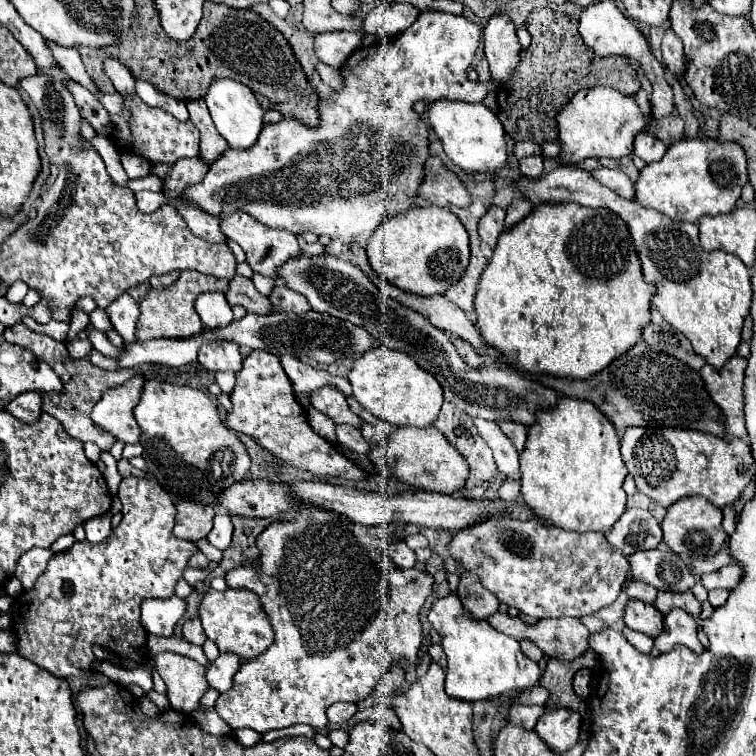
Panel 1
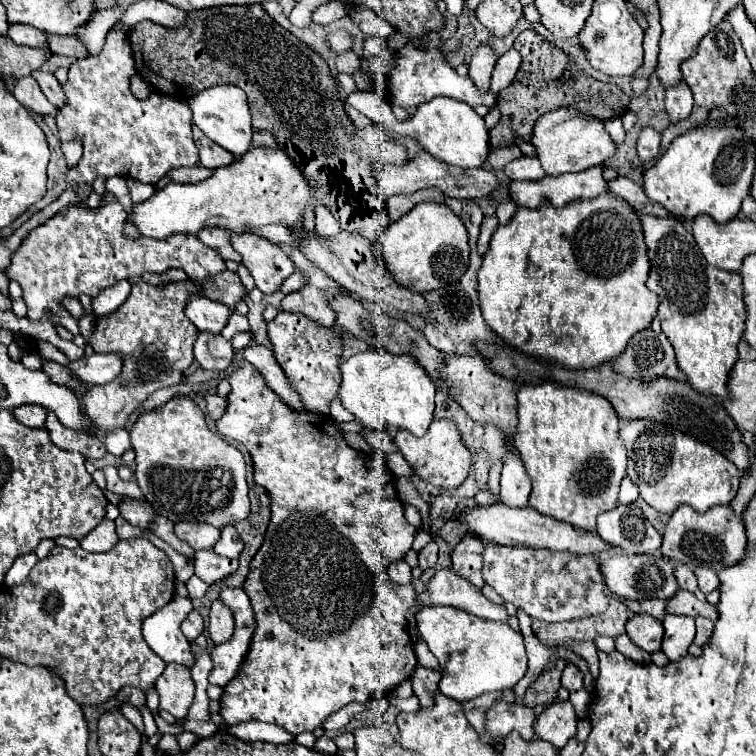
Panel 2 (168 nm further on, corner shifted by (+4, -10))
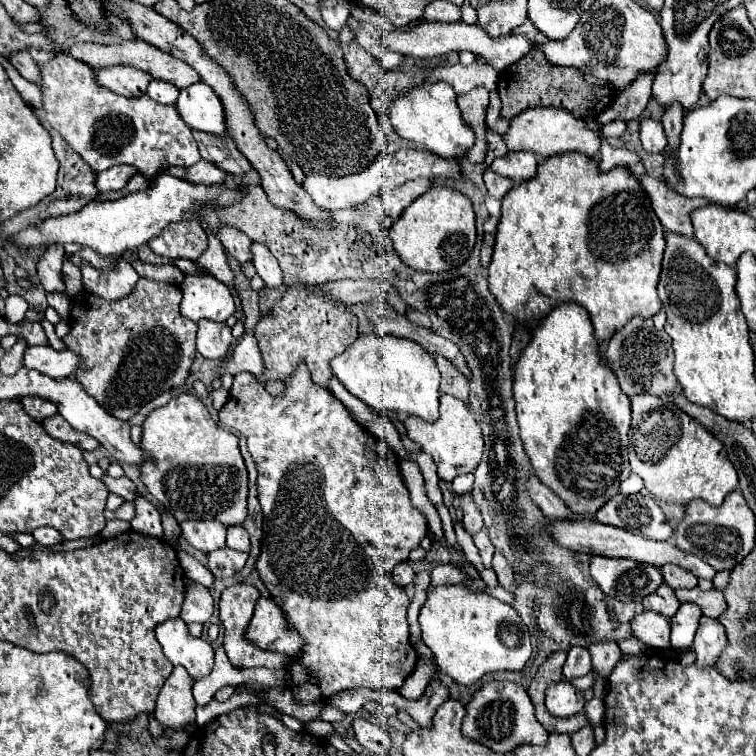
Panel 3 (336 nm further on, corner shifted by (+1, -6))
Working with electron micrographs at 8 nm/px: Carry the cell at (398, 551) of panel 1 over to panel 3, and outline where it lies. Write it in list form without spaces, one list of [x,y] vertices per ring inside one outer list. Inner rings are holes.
[[[401,562],[401,564],[397,564],[397,566],[393,568],[393,582],[395,582],[397,586],[405,588],[407,584],[413,582],[413,578],[415,578],[415,572],[413,572],[413,568],[411,568],[409,562]]]

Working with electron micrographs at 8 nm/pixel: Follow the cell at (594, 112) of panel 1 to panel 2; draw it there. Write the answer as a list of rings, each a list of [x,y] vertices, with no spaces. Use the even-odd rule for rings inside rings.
[[[558,108],[536,120],[532,144],[536,146],[538,160],[548,176],[560,176],[566,172],[582,172],[592,166],[602,166],[616,152],[616,144],[604,128],[604,122],[578,112],[574,108]]]

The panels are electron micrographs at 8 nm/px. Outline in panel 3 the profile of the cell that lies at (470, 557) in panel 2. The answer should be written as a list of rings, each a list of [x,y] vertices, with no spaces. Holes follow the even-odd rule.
[[[467,492],[467,494],[461,494],[461,510],[463,510],[463,526],[465,530],[469,530],[471,534],[479,532],[483,528],[483,518],[481,518],[481,512],[477,508],[477,504],[473,502],[473,496]]]

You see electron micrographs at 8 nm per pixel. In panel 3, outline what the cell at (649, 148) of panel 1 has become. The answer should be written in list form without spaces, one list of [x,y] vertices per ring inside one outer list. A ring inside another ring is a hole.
[[[643,118],[641,120],[641,142],[643,142],[643,148],[651,154],[663,152],[663,148],[667,146],[667,138],[665,138],[661,122]]]

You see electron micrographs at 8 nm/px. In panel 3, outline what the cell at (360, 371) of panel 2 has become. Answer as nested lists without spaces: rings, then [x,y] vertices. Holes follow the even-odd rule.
[[[359,336],[343,354],[331,360],[333,374],[375,412],[405,412],[425,422],[439,418],[439,370],[435,358],[417,342],[399,336]]]

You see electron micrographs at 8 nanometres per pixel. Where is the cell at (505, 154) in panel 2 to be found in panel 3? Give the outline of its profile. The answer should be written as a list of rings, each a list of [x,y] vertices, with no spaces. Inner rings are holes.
[[[489,132],[489,134],[487,134],[487,140],[489,140],[489,150],[487,150],[485,164],[491,166],[491,162],[493,162],[495,158],[505,156],[509,150],[505,148],[505,142],[503,142],[503,136],[501,136],[501,134],[493,134],[493,132]]]

